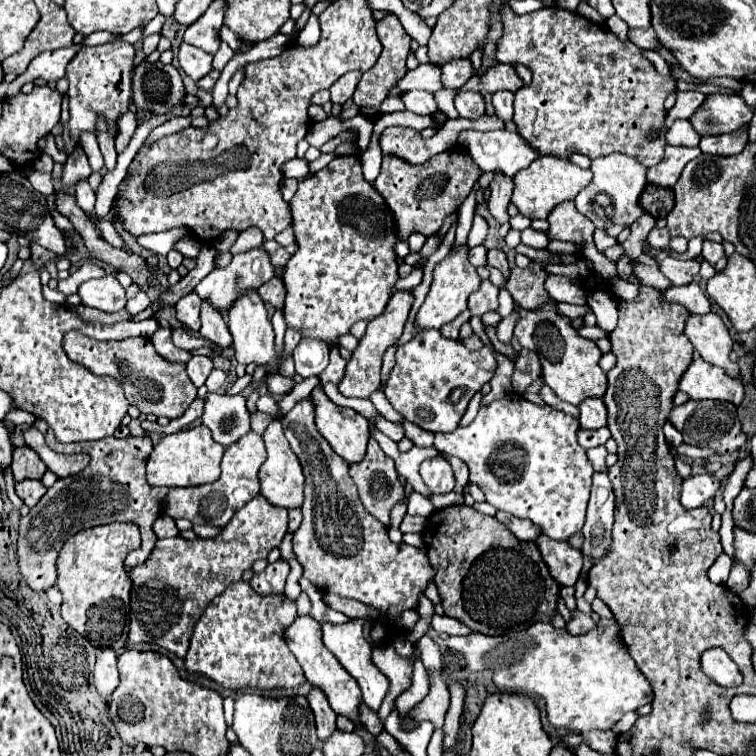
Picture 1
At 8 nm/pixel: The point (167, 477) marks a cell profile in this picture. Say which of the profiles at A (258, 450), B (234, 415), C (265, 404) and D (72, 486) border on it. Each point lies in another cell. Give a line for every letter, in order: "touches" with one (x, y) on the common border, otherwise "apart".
A: touches (207, 482)
B: touches (212, 436)
C: apart
D: touches (145, 473)

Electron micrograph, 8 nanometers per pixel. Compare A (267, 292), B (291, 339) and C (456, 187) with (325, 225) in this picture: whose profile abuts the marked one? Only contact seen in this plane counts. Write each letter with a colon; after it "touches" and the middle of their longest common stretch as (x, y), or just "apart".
A: touches (285, 292)
B: touches (296, 330)
C: touches (388, 210)

